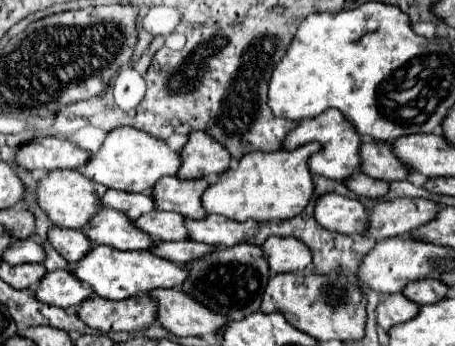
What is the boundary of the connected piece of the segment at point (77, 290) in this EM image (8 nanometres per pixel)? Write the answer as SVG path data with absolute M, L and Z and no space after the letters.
M66 269L46 273L40 281L40 287L36 289L36 297L40 301L64 309L76 307L92 293L94 291L90 291L90 287L82 287L82 283L78 283L78 279L74 279L74 275L70 275L70 271Z

